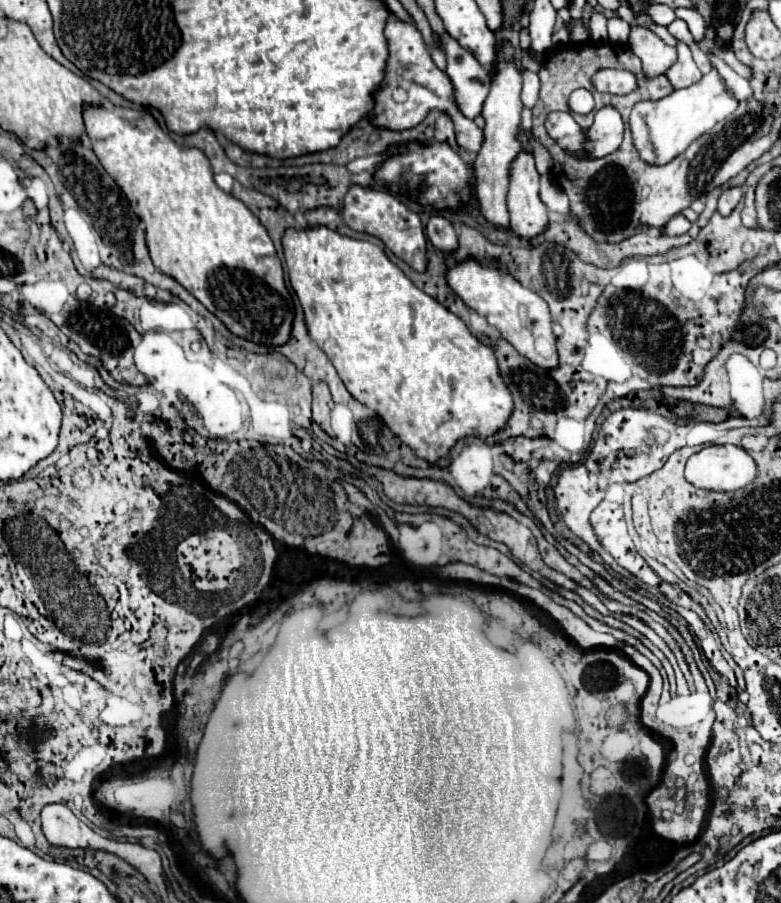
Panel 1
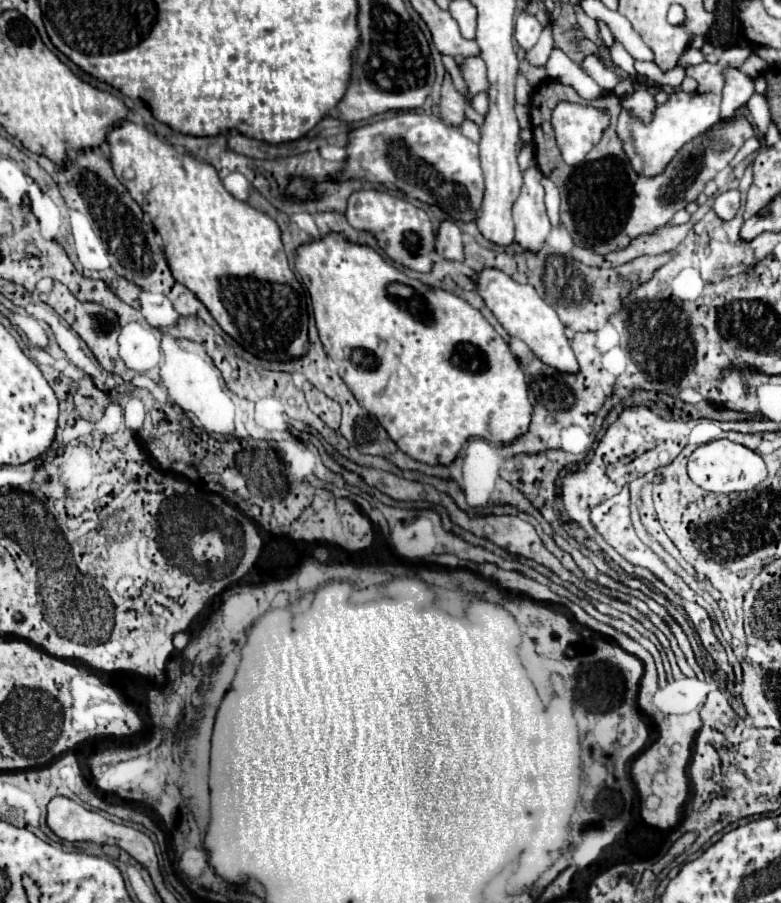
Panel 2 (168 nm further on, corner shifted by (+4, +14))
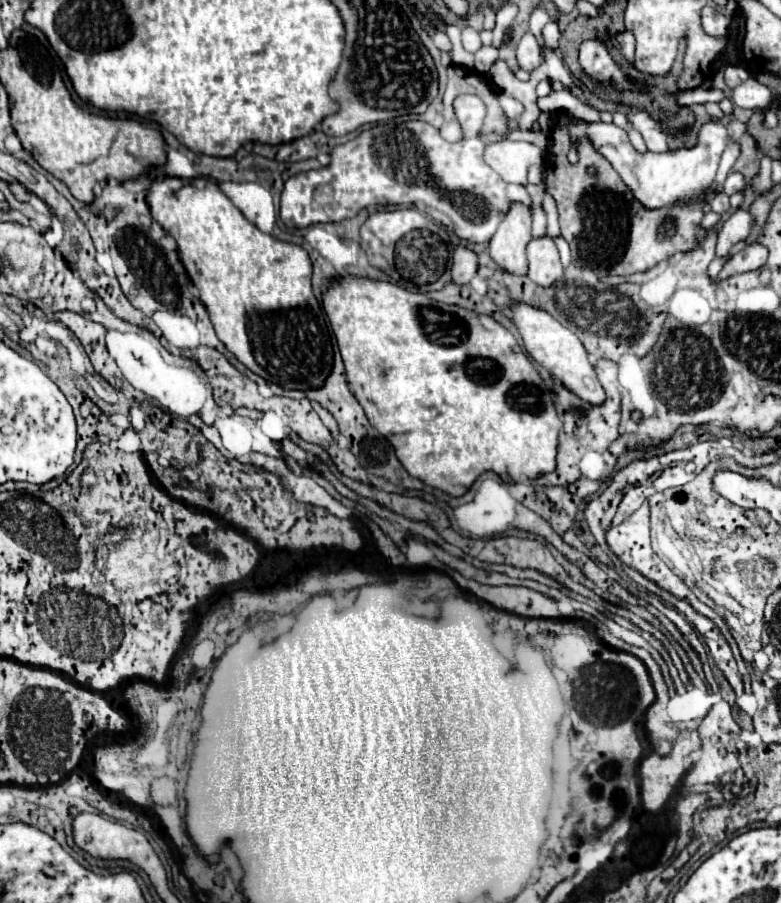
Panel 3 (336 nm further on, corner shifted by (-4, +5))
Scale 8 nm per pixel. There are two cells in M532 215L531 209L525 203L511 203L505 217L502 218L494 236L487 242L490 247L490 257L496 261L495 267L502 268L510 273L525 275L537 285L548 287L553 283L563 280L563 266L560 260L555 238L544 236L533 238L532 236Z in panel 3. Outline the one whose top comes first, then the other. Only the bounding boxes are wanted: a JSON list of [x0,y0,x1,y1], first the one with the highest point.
[[487,203,532,275],[526,236,563,287]]

